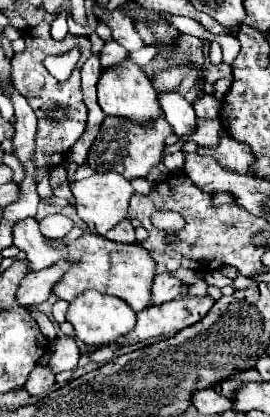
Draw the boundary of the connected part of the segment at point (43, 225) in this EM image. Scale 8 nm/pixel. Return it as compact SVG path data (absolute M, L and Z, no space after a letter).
M48 215L40 221L40 231L44 237L64 237L74 229L74 221L64 215Z

